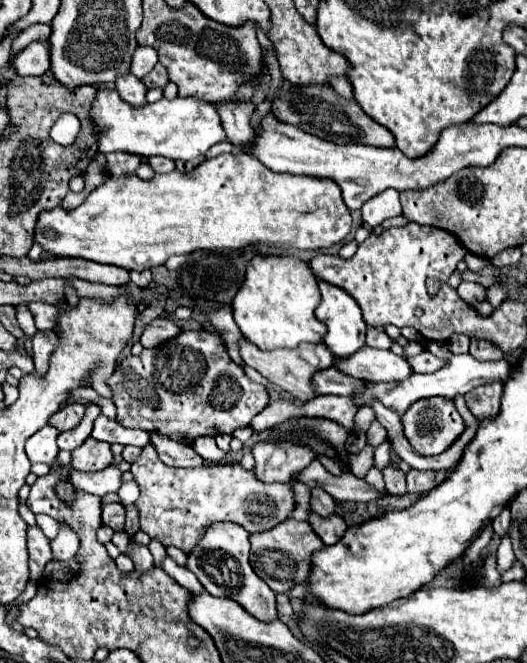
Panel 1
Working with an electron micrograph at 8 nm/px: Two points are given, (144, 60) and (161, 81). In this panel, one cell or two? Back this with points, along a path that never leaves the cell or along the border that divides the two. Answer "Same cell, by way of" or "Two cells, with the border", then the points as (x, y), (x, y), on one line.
Two cells, with the border (141, 79), (143, 77), (146, 77), (155, 68), (155, 65), (159, 62)

